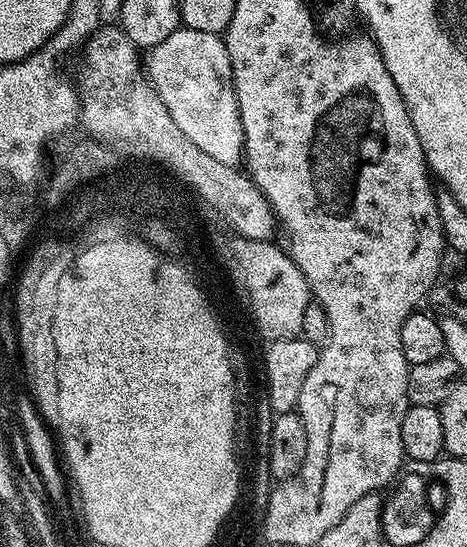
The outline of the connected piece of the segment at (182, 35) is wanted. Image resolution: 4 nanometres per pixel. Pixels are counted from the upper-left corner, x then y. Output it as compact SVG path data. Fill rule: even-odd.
M183 26L166 37L160 45L147 50L144 68L149 83L170 110L170 115L178 125L178 129L182 130L182 133L185 133L198 149L209 154L214 161L231 167L239 166L243 160L244 134L241 115L238 113L237 97L233 89L232 62L223 36Z

